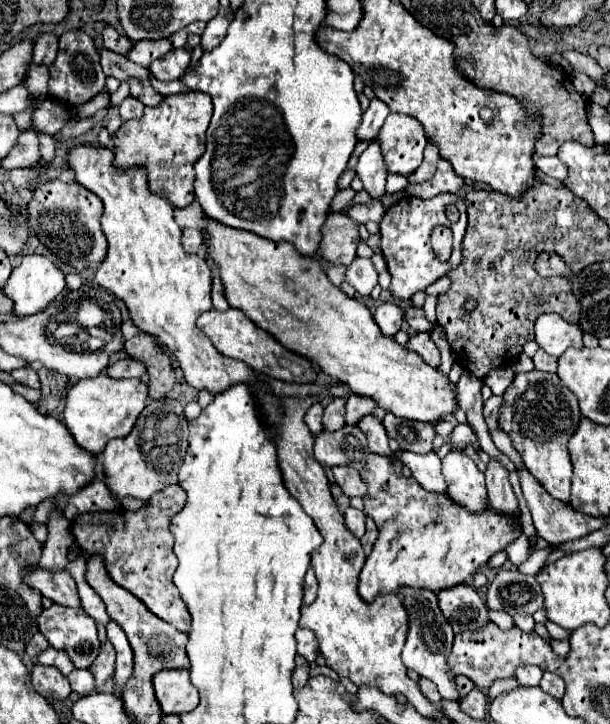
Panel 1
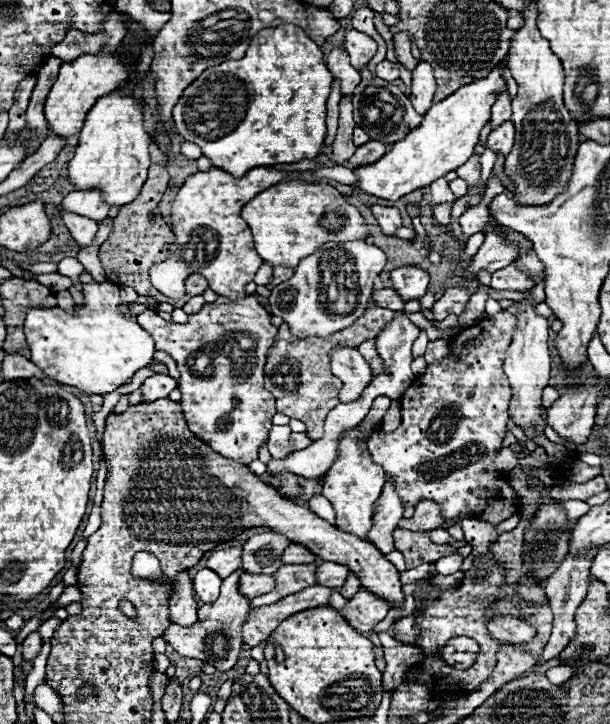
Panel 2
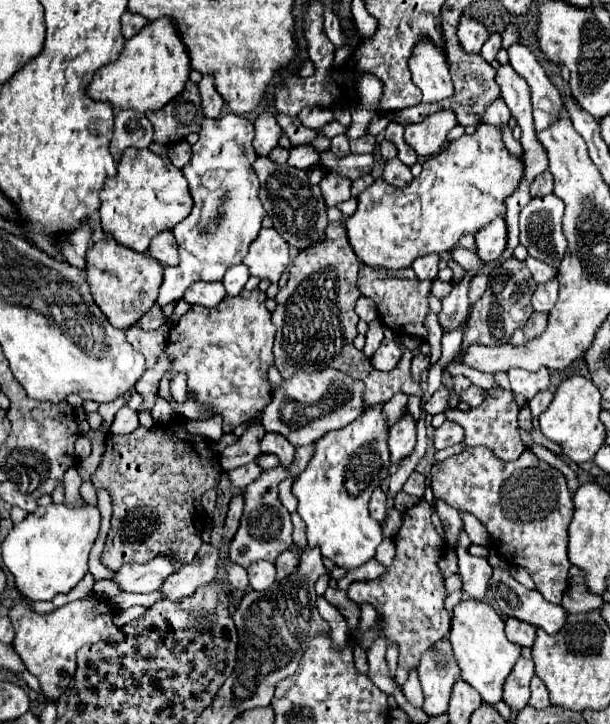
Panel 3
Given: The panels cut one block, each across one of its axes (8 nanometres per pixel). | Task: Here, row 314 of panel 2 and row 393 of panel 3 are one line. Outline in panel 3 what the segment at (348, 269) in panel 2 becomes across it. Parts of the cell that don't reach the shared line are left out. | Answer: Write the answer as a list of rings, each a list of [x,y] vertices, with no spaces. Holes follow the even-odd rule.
[[[332,368],[320,372],[296,372],[290,380],[282,382],[280,390],[272,394],[272,402],[264,410],[260,424],[268,432],[276,432],[290,440],[292,446],[306,446],[324,434],[354,422],[364,410],[362,390],[362,382],[356,382],[348,374]]]

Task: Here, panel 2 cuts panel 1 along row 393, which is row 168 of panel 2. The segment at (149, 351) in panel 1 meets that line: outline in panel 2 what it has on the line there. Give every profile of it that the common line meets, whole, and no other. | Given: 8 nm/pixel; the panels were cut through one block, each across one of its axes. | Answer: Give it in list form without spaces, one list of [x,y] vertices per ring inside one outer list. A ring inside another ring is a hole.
[[[152,164],[148,170],[148,180],[144,182],[140,194],[136,196],[136,200],[132,200],[132,204],[126,204],[120,208],[118,216],[114,218],[114,226],[112,232],[108,236],[108,240],[100,246],[100,262],[102,268],[106,272],[106,278],[118,286],[132,286],[140,296],[156,296],[158,302],[170,302],[174,308],[182,308],[192,296],[202,294],[208,288],[208,282],[204,276],[200,274],[192,274],[186,278],[186,294],[176,302],[166,298],[164,294],[160,294],[152,284],[150,284],[150,276],[148,276],[148,268],[156,262],[162,262],[166,258],[164,248],[172,238],[172,230],[166,230],[166,224],[158,218],[158,202],[162,200],[162,194],[166,190],[170,182],[170,174],[168,174],[168,166],[166,164]]]

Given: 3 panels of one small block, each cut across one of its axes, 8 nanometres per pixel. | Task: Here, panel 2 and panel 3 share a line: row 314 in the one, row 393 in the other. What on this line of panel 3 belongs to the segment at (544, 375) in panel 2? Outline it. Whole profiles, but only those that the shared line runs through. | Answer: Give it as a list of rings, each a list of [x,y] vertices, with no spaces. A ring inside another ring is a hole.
[[[512,368],[508,372],[510,376],[510,388],[515,393],[522,394],[527,400],[530,400],[538,392],[546,390],[550,384],[550,376],[546,368],[540,368],[538,372],[528,372],[528,370],[520,370],[520,368]]]

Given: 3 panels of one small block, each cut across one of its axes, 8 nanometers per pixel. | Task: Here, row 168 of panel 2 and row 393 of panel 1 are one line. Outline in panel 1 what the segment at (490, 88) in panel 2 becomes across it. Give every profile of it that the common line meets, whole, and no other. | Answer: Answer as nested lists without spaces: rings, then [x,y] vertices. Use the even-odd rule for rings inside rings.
[[[208,220],[206,246],[208,258],[212,258],[220,266],[220,276],[224,280],[224,290],[230,306],[242,310],[254,324],[270,332],[284,348],[308,360],[314,360],[324,374],[336,378],[342,384],[348,384],[354,394],[372,398],[380,408],[394,414],[396,418],[434,424],[446,414],[454,414],[456,388],[448,382],[448,378],[440,374],[438,368],[424,364],[420,356],[400,346],[394,338],[388,340],[380,332],[380,328],[376,328],[372,312],[366,308],[366,304],[340,292],[340,288],[336,288],[328,280],[328,276],[312,256],[300,256],[300,252],[288,242],[264,240],[252,232],[238,232],[212,220]]]

